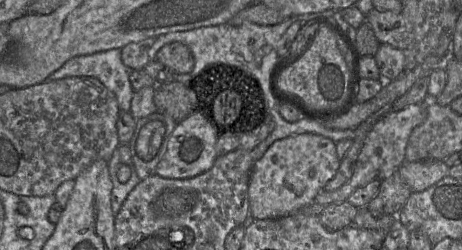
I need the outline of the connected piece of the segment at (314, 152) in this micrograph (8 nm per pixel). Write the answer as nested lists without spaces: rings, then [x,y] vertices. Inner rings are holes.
[[[299,134],[277,140],[264,155],[254,162],[248,185],[249,211],[255,220],[276,219],[288,216],[311,204],[325,184],[337,173],[341,160],[336,153],[336,143],[316,134]]]

